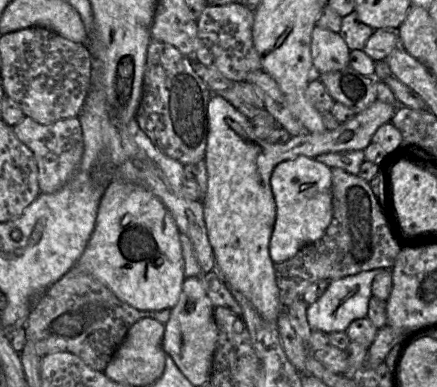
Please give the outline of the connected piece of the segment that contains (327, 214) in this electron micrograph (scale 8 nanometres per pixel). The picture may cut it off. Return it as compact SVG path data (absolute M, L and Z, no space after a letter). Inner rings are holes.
M300 155L275 166L270 186L276 204L276 219L269 254L275 264L291 259L301 248L324 235L333 214L332 173L327 165L315 158Z

